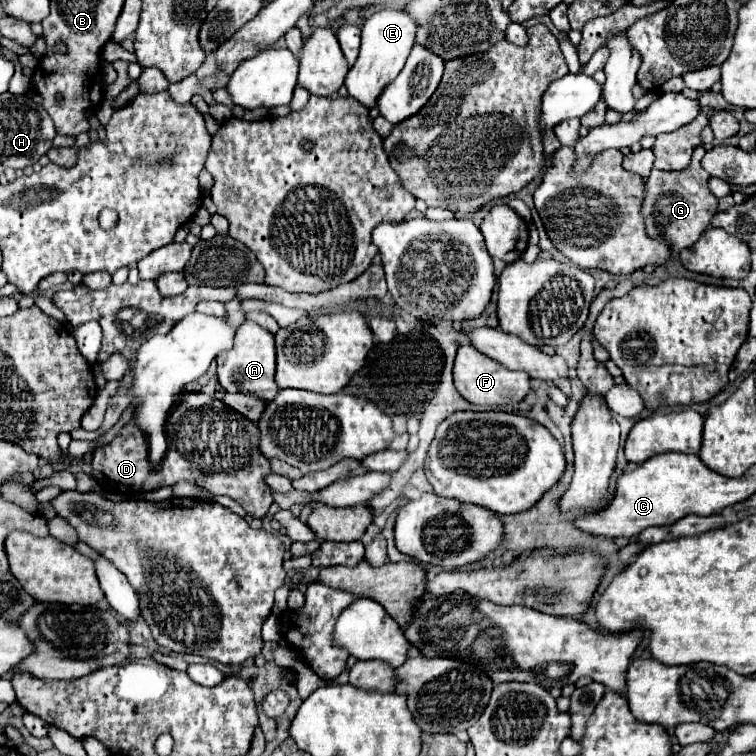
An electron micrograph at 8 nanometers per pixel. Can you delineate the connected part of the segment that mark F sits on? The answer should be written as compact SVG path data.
M461 345L455 357L453 367L453 379L457 391L469 401L477 405L515 405L525 399L525 395L531 391L531 379L523 371L511 371L503 367L501 363L489 359L487 355L479 353L471 345Z

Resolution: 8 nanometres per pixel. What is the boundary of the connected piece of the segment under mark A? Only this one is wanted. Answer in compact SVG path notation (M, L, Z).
M245 321L237 327L233 347L217 355L217 377L225 391L229 393L255 393L265 401L271 401L279 387L275 383L275 341L269 331L253 321Z

